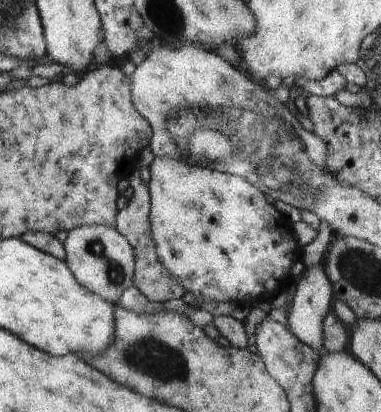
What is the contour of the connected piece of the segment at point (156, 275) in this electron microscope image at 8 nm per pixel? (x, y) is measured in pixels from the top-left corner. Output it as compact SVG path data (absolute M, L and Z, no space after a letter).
M136 169L131 173L127 173L123 181L123 185L128 185L133 189L133 195L129 200L122 202L122 205L116 215L115 229L131 244L133 255L135 256L134 284L148 300L154 302L166 302L174 299L180 299L186 293L182 288L182 284L164 268L164 264L160 262L158 254L156 254L156 244L154 244L152 236L152 228L150 228L150 209L151 198L148 183L141 179L140 169Z

